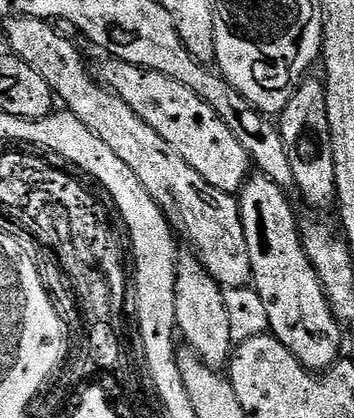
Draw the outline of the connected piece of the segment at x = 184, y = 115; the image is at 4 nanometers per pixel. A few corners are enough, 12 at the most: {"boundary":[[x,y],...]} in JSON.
{"boundary":[[115,58],[101,81],[214,190],[254,165],[194,90]]}

